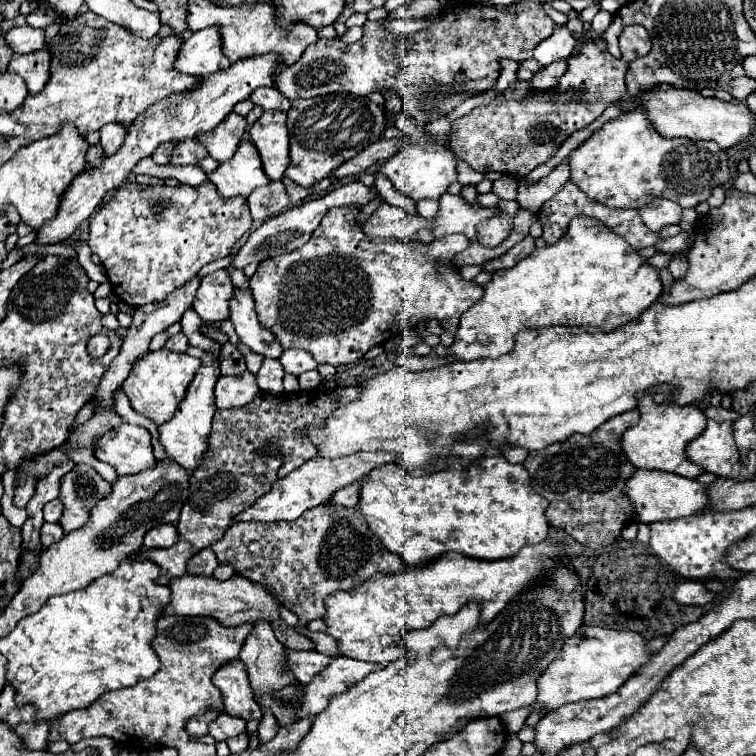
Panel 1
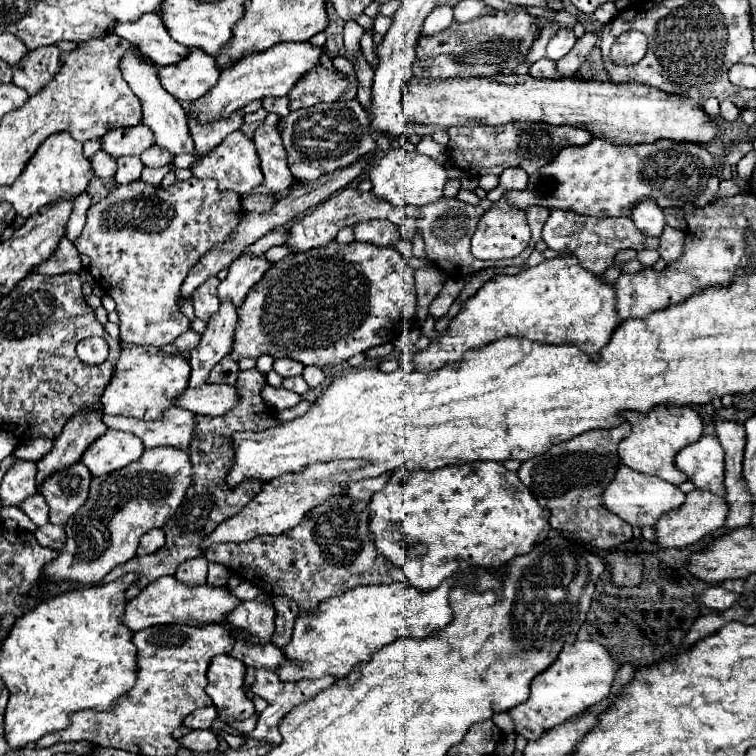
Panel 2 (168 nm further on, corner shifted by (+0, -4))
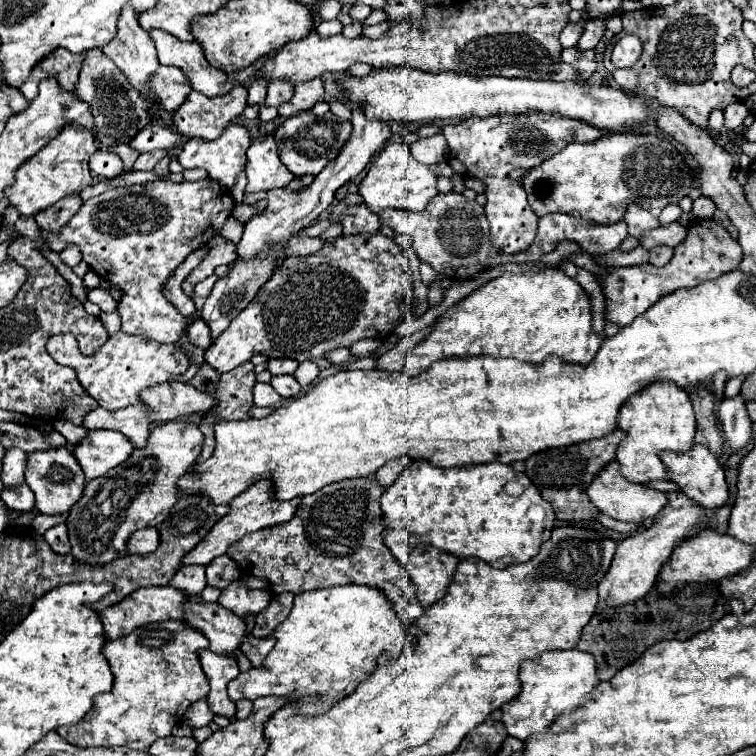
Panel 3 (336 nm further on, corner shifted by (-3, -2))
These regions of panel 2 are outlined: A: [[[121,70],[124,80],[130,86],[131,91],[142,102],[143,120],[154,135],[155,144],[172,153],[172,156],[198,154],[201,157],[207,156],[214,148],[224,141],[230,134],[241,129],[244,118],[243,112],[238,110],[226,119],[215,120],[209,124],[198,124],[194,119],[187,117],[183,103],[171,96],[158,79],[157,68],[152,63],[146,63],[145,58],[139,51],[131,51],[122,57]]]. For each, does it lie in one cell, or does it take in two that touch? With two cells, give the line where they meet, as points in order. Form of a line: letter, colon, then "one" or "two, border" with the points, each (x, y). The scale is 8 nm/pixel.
A: two, border (188, 118), (189, 136), (193, 142), (195, 152)

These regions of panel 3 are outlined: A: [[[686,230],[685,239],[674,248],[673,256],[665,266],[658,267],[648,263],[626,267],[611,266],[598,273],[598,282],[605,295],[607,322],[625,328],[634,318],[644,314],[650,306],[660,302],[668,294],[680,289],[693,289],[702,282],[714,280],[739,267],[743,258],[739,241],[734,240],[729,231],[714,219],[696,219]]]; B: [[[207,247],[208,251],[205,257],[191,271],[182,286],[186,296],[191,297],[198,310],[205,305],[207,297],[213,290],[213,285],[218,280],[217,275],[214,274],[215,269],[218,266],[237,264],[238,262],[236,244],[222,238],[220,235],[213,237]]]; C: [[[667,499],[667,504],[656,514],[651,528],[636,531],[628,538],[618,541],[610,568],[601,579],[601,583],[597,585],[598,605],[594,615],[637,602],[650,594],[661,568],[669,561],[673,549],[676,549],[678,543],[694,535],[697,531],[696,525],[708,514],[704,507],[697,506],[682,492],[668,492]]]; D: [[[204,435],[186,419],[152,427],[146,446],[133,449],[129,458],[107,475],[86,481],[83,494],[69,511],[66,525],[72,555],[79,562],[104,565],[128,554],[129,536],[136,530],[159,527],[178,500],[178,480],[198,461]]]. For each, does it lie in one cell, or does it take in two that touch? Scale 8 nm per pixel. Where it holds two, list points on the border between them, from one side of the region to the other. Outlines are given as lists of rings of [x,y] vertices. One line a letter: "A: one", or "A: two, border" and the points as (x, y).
A: one
B: two, border (213, 274), (202, 279), (191, 290), (191, 297)
C: one
D: one

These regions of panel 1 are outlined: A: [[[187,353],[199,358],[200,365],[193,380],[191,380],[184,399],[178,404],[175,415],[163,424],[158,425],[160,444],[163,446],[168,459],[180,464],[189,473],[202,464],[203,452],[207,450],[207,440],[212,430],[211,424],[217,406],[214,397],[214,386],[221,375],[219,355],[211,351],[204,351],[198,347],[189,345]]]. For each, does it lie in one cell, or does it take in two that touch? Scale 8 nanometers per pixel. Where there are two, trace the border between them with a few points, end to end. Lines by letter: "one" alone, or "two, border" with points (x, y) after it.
A: one

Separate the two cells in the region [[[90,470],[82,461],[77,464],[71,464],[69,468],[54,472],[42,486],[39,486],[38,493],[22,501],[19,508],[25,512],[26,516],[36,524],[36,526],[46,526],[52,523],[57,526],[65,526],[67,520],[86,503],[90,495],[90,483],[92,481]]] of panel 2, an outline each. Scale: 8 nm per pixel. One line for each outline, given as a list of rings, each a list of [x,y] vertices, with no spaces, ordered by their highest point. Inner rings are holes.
[[[80,461],[54,472],[39,486],[38,493],[44,496],[50,508],[50,523],[64,527],[67,520],[82,508],[90,495],[92,478],[90,470]]]
[[[37,493],[35,496],[26,498],[19,505],[19,508],[38,527],[46,526],[46,524],[50,523],[50,508],[42,494]]]

